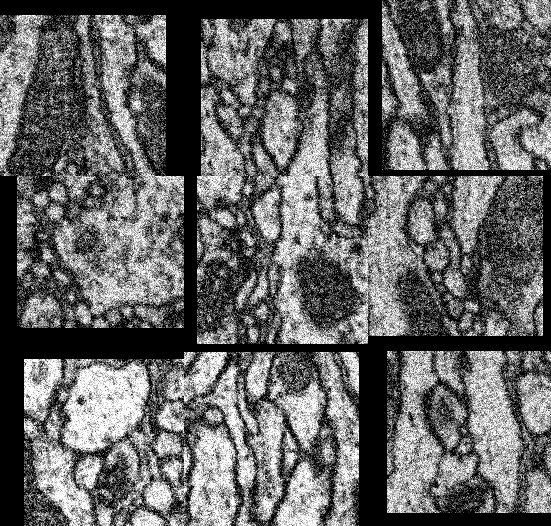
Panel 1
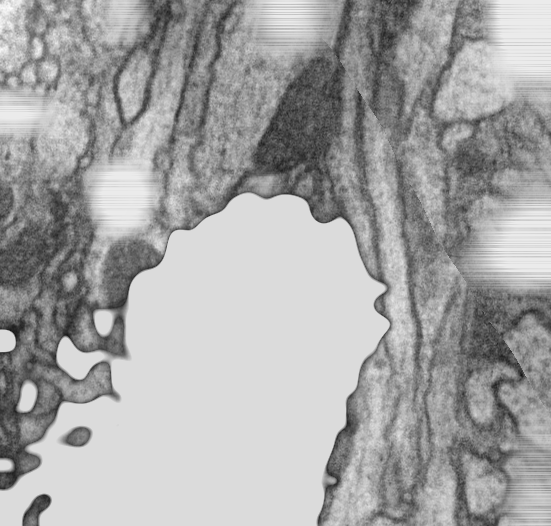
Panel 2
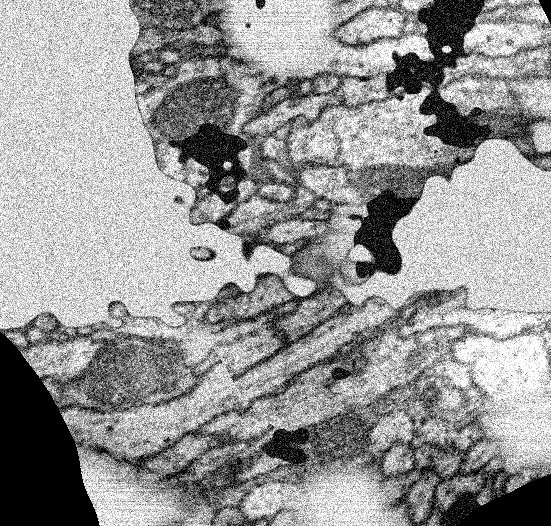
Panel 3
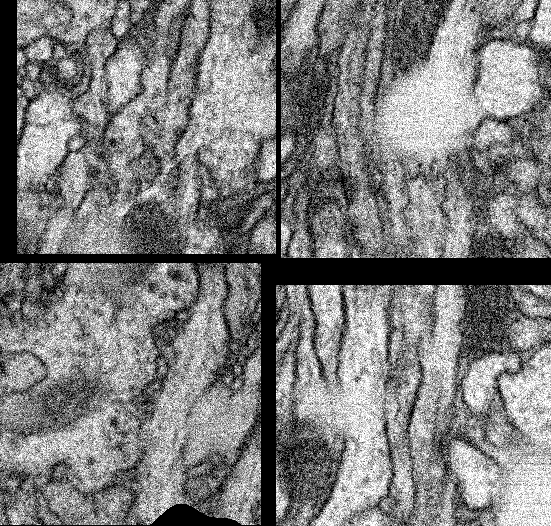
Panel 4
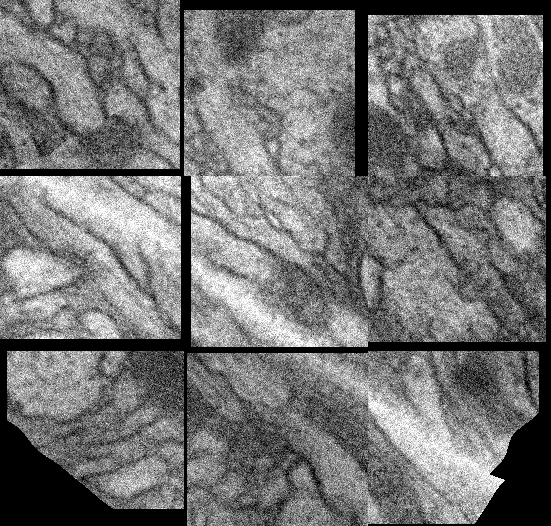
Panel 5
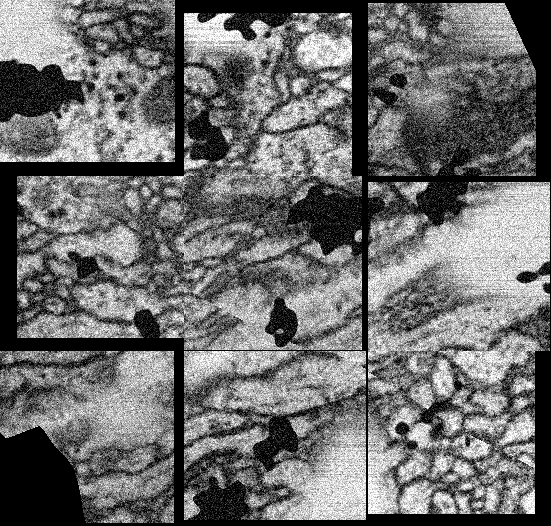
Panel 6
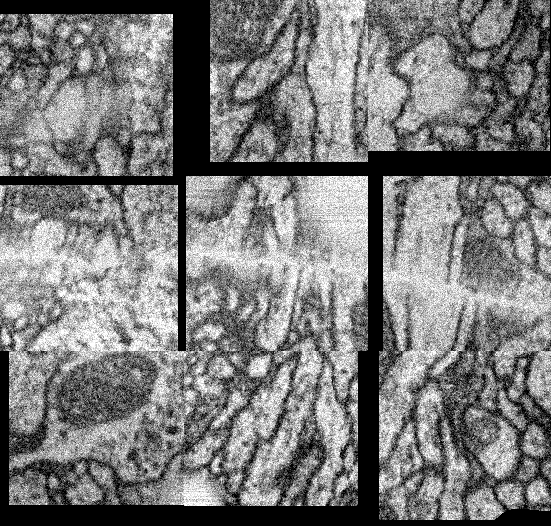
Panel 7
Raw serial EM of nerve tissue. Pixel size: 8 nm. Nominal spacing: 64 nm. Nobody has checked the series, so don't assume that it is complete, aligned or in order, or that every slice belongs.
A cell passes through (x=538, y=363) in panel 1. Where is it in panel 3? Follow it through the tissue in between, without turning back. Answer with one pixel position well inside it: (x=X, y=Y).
(x=223, y=519)

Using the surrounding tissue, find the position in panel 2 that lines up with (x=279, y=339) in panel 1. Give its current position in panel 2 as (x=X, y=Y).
(x=80, y=311)

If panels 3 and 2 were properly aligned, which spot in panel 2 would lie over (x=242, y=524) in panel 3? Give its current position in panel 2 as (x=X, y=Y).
(x=491, y=428)

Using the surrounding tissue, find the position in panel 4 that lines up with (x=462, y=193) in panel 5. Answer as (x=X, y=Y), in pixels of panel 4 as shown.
(x=130, y=146)

